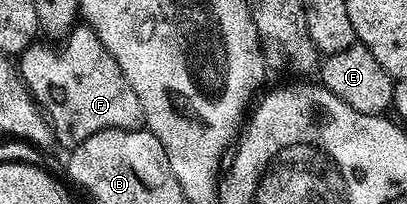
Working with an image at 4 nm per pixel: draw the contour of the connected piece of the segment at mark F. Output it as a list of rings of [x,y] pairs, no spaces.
[[[86,24],[76,25],[75,29],[67,35],[60,50],[50,50],[47,46],[33,44],[17,58],[19,77],[22,78],[32,98],[40,103],[46,117],[51,123],[53,138],[56,143],[74,148],[102,130],[137,130],[144,125],[141,112],[141,100],[137,100],[137,92],[125,80],[117,60],[101,44],[99,37],[94,34]]]

